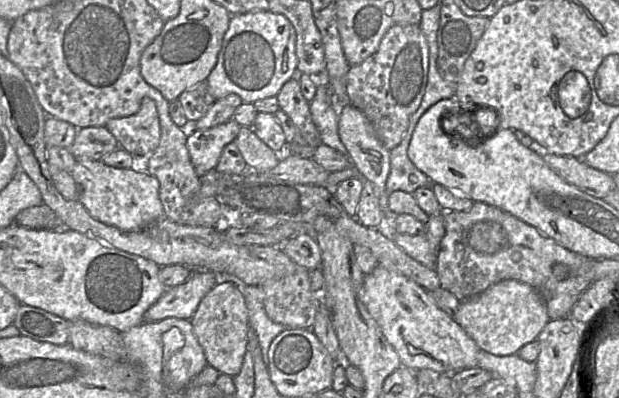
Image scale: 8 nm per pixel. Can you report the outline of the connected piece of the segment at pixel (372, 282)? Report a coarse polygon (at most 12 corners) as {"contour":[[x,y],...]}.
{"contour":[[378,264],[359,298],[411,371],[482,350],[429,292]]}

